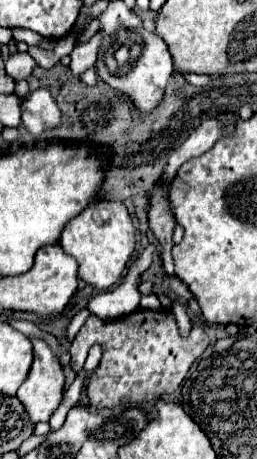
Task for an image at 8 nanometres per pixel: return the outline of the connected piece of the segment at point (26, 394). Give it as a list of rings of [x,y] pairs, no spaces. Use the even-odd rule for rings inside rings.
[[[30,337],[34,345],[34,363],[28,379],[18,389],[18,399],[24,405],[32,423],[50,421],[52,413],[62,403],[64,395],[64,371],[50,347],[36,337]]]

